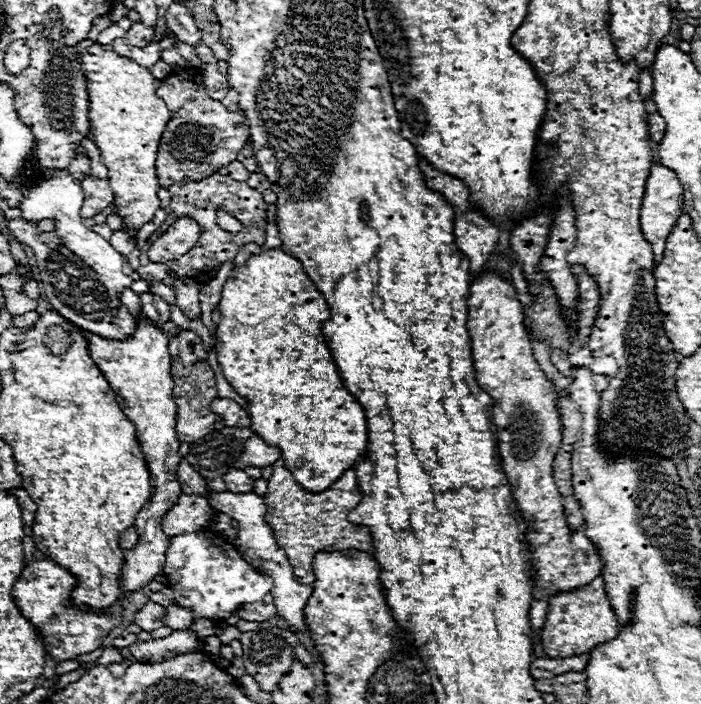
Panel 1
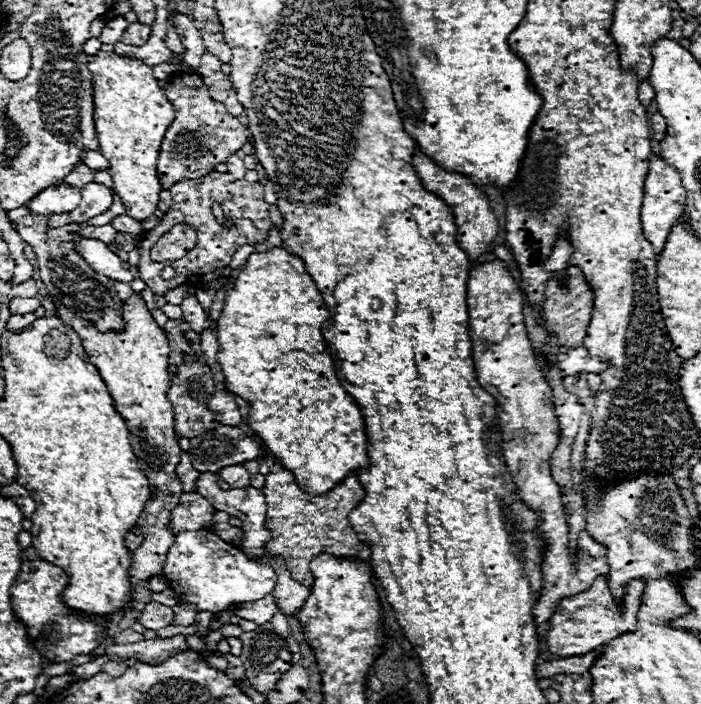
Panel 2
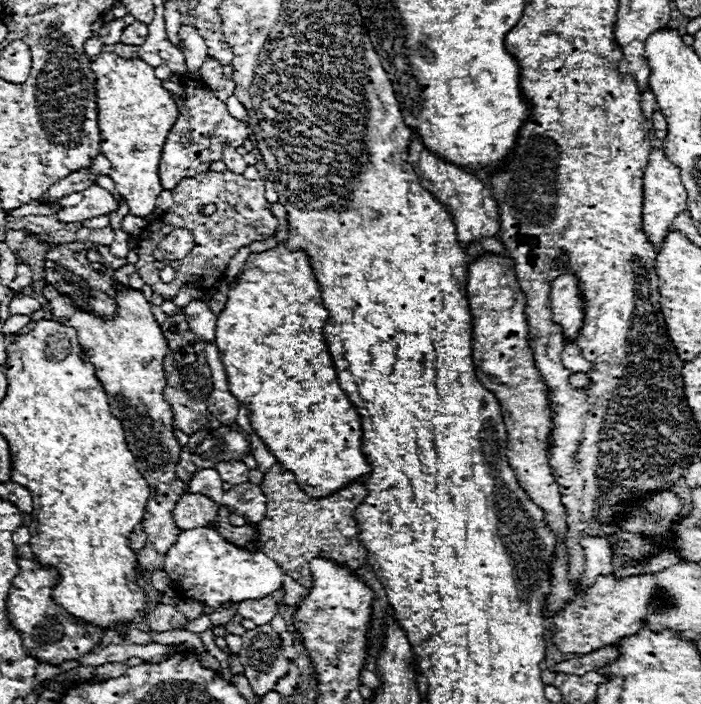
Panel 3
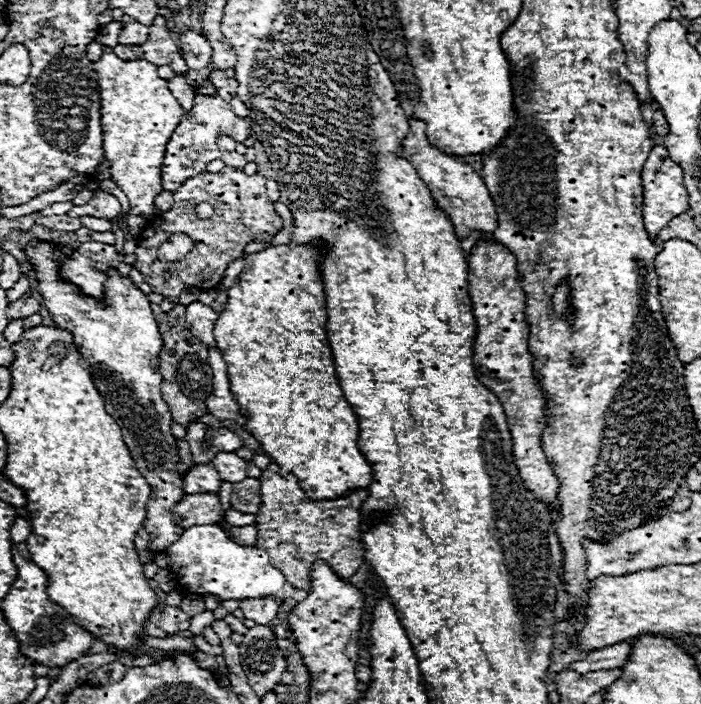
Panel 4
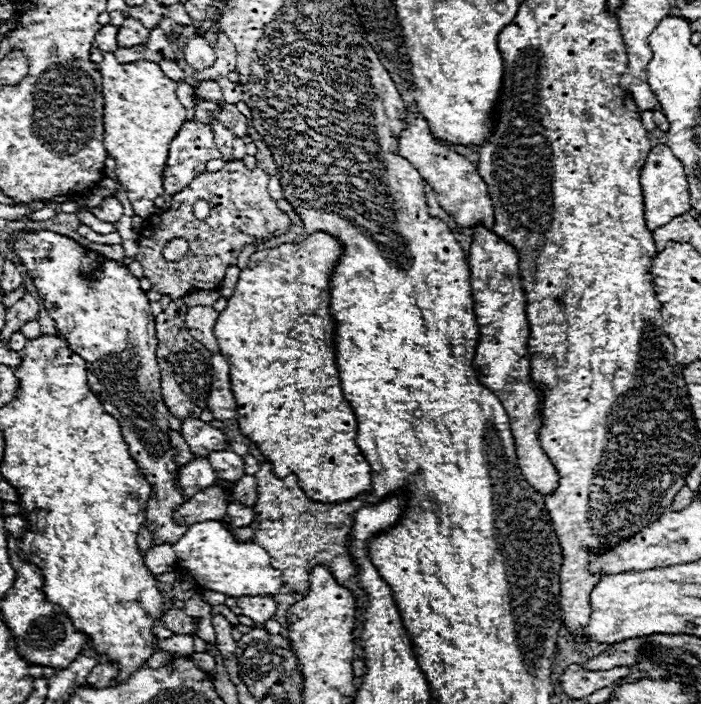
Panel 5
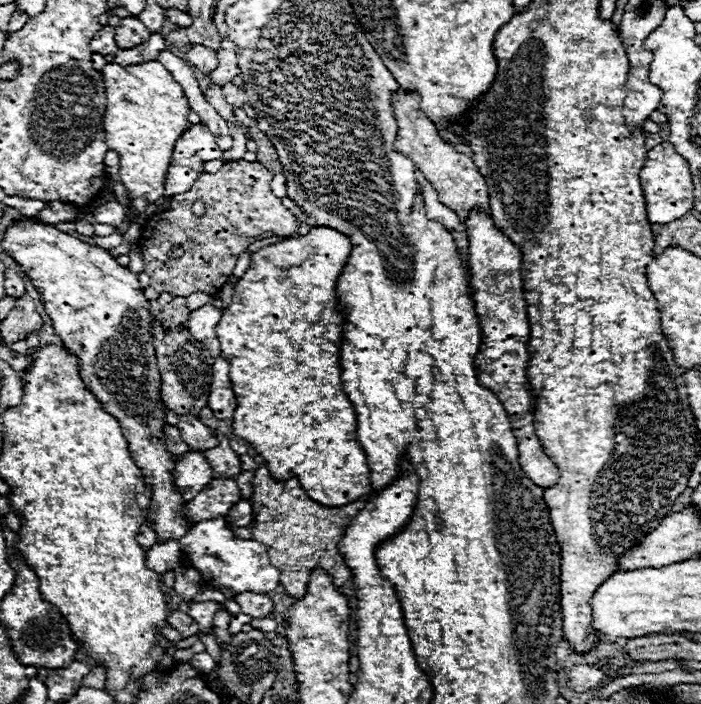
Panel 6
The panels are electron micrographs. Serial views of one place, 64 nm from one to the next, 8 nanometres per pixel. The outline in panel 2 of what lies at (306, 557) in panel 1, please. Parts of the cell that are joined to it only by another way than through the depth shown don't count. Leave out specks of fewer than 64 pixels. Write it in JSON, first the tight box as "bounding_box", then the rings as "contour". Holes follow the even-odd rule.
{"bounding_box":[264,462,370,586],"contour":[[[280,462],[274,464],[272,472],[266,474],[264,484],[264,496],[268,502],[268,520],[264,526],[272,532],[272,540],[264,546],[266,554],[280,556],[286,562],[286,568],[290,570],[292,578],[304,586],[312,586],[314,576],[308,568],[312,558],[318,554],[330,554],[336,558],[370,558],[370,548],[358,540],[358,534],[354,532],[348,514],[362,502],[366,496],[360,480],[356,474],[348,478],[348,482],[340,482],[336,490],[330,490],[322,496],[310,496],[304,490],[298,488],[294,482],[294,474],[290,474]]]}

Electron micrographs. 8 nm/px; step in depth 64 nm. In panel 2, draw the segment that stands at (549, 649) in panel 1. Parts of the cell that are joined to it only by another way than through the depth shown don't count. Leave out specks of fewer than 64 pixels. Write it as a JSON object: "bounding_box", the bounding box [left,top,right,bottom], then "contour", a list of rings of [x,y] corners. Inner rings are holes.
{"bounding_box":[546,576,646,658],"contour":[[[600,576],[588,590],[572,596],[572,598],[564,598],[560,602],[560,608],[556,608],[556,614],[552,614],[552,618],[550,618],[552,628],[548,630],[548,636],[546,636],[548,650],[562,658],[572,656],[572,654],[586,654],[586,652],[592,652],[592,650],[612,642],[614,638],[622,636],[626,632],[634,632],[644,588],[646,588],[646,580],[638,578],[638,580],[628,582],[624,586],[624,600],[618,604],[610,592],[608,578]]]}

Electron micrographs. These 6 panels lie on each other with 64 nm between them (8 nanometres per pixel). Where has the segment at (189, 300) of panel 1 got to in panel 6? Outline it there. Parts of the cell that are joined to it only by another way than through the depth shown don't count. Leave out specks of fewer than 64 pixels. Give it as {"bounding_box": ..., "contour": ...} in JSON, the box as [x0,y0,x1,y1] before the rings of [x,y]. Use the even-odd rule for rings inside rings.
{"bounding_box":[188,304,222,358],"contour":[[[206,304],[198,310],[192,310],[192,318],[188,320],[188,330],[198,342],[204,342],[212,352],[212,358],[220,356],[220,340],[216,338],[216,324],[220,322],[222,310],[212,304]]]}

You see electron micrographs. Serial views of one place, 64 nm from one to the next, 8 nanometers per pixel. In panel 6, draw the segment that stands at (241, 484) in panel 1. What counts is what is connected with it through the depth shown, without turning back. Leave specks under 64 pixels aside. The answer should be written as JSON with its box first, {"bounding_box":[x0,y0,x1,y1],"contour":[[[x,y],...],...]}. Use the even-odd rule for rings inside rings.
{"bounding_box":[204,434,240,476],"contour":[[[218,434],[218,446],[204,452],[204,458],[214,470],[214,476],[238,476],[240,474],[240,458],[232,452],[228,438]]]}

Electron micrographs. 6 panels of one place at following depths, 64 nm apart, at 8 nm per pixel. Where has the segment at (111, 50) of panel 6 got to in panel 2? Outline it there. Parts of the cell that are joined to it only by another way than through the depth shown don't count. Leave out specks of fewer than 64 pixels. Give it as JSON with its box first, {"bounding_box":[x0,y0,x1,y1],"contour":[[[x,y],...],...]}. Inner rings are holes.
{"bounding_box":[98,16,128,44],"contour":[[[118,16],[118,18],[110,20],[110,22],[106,22],[106,26],[102,28],[98,40],[100,40],[102,44],[116,44],[116,42],[120,40],[120,36],[124,34],[126,28],[128,28],[128,22],[126,22],[122,16]]]}

